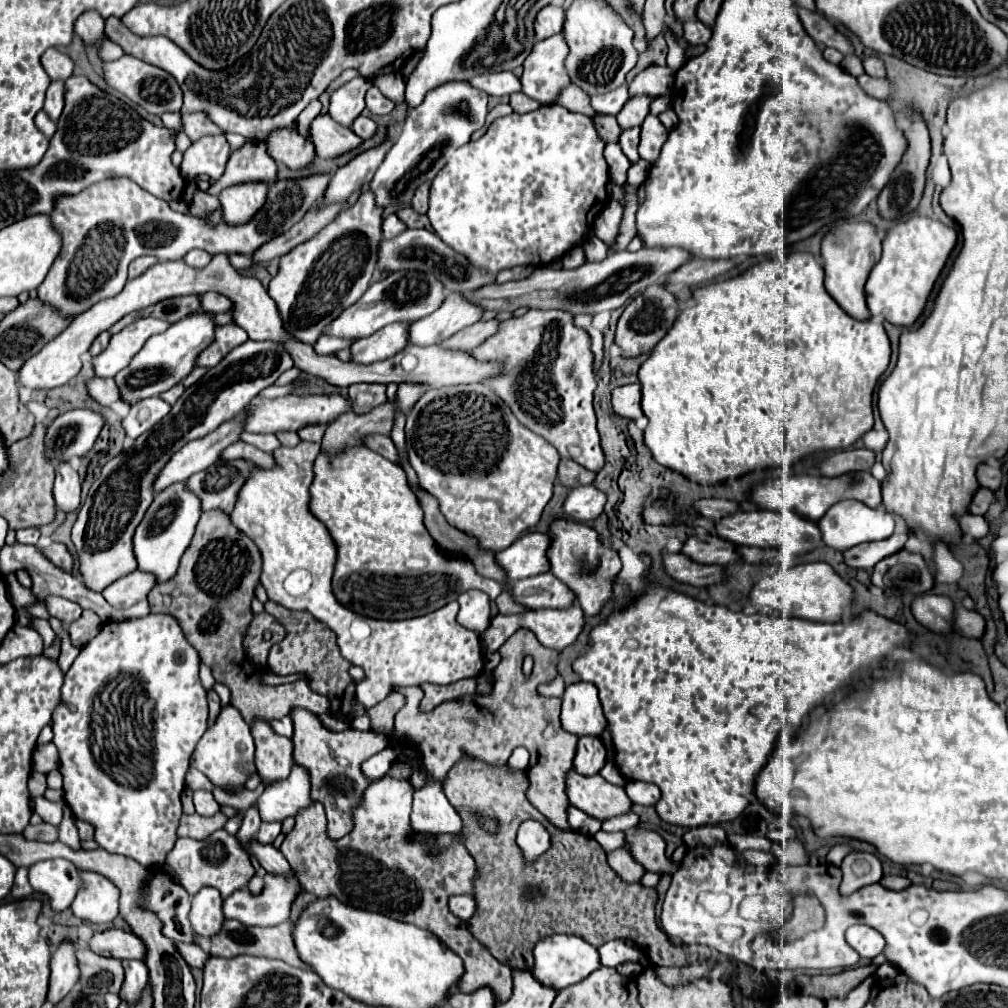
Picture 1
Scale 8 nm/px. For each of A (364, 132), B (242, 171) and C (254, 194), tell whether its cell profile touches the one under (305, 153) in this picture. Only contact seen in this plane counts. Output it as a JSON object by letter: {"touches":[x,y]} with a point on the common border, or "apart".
{"A":"apart","B":{"touches":[269,153]},"C":"apart"}

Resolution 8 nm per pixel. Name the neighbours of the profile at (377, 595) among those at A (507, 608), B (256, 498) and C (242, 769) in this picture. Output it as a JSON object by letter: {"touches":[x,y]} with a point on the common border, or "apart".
{"A":{"touches":[501,593]},"B":{"touches":[335,561]},"C":"apart"}

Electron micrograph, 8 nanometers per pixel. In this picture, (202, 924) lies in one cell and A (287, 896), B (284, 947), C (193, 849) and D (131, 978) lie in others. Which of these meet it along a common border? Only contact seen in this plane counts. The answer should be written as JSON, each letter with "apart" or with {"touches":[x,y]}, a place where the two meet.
{"A":{"touches":[222,910]},"B":{"touches":[219,931]},"C":{"touches":[210,887]},"D":"apart"}

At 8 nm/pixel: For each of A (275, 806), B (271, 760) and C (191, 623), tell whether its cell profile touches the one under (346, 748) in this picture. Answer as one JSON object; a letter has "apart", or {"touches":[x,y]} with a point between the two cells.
{"A":{"touches":[309,779]},"B":{"touches":[292,750]},"C":{"touches":[304,708]}}

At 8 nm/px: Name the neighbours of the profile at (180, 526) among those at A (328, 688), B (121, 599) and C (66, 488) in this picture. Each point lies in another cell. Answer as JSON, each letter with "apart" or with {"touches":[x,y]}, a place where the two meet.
{"A":"apart","B":{"touches":[147,574]},"C":"apart"}

